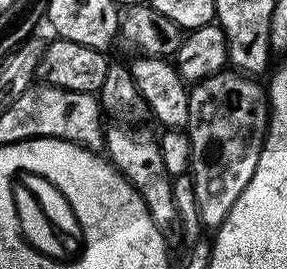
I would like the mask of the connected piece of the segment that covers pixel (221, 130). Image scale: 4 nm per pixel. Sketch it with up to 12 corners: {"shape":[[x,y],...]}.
{"shape":[[255,78],[188,92],[196,217],[222,225],[268,130]]}

